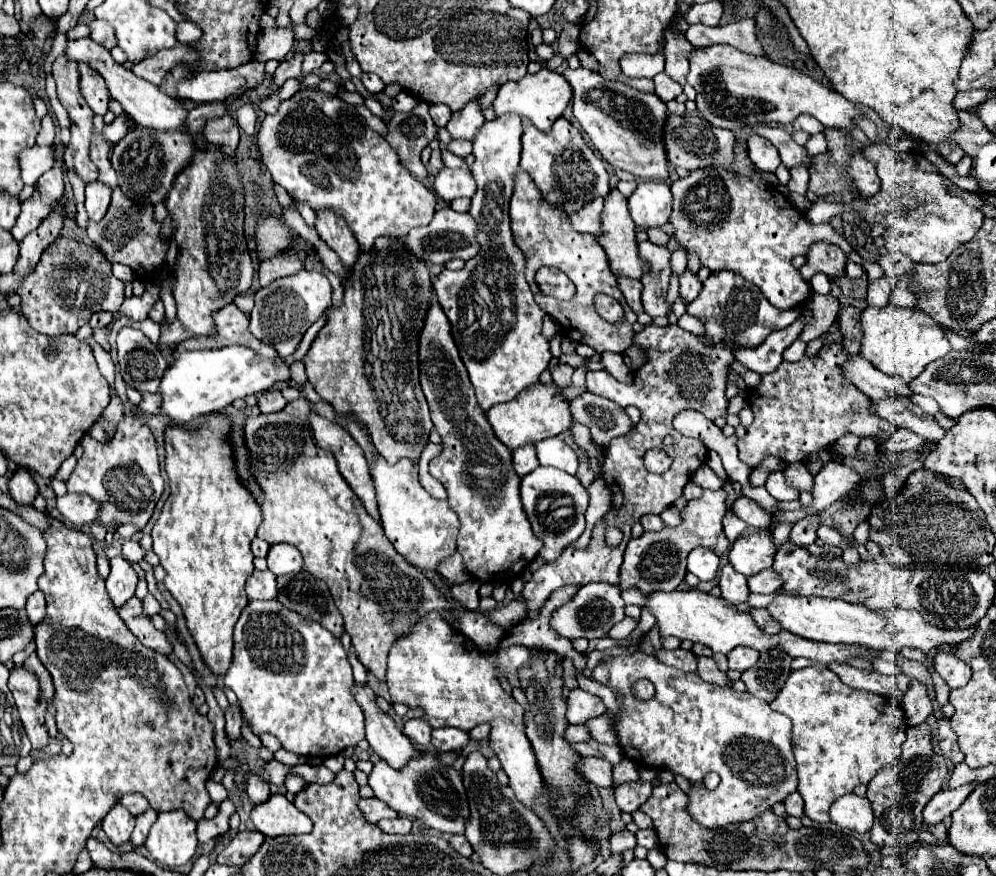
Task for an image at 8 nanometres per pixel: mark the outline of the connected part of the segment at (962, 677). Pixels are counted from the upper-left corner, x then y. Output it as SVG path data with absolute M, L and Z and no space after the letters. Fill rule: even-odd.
M939 652L933 658L933 666L935 666L935 672L947 682L951 690L965 686L971 678L971 668L965 662L953 658L949 652Z

